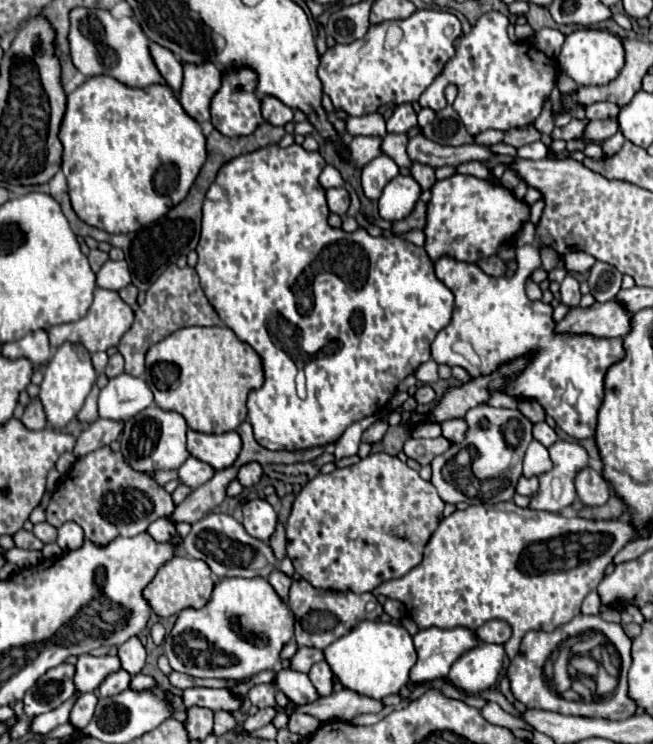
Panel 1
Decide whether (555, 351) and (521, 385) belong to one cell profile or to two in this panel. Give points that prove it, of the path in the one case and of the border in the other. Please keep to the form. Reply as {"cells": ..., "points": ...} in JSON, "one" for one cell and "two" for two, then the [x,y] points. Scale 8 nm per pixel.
{"cells":"one","points":[[521,382]]}

